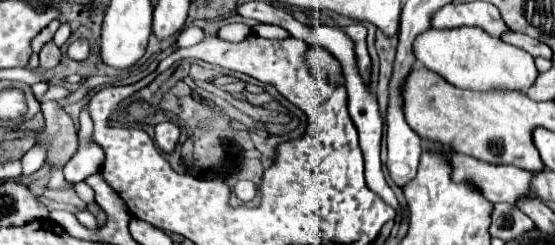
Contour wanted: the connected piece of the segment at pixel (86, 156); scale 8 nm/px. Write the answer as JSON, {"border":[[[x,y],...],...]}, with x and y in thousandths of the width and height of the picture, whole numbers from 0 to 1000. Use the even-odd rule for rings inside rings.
{"border":[[[159,416],[144,457],[144,539],[141,539],[141,612],[115,678],[115,727],[123,743],[148,743],[155,718],[177,702],[187,669],[187,612],[166,571],[169,498],[159,457]]]}

